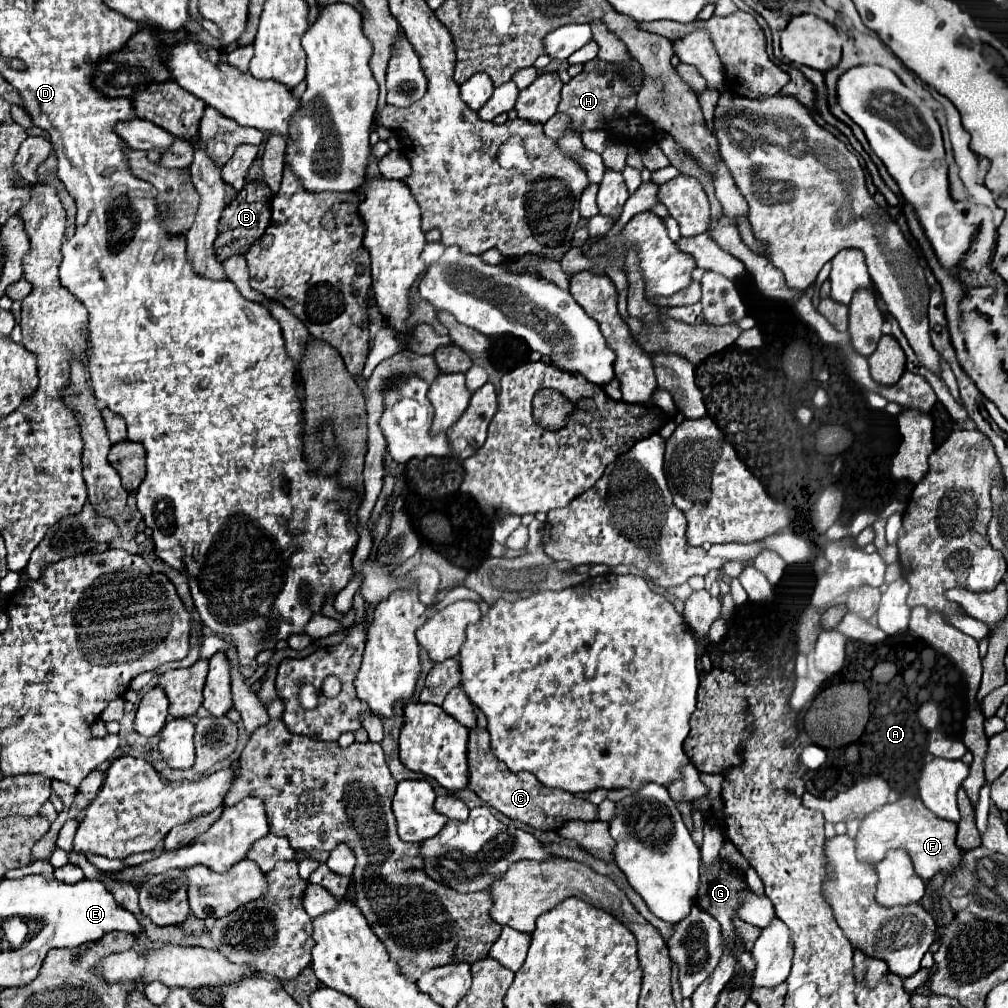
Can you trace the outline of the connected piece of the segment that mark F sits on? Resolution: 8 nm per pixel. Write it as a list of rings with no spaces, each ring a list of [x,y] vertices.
[[[905,795],[905,797],[897,799],[895,803],[887,803],[881,809],[869,813],[861,821],[861,829],[855,837],[855,841],[857,841],[859,859],[873,863],[873,865],[879,863],[891,849],[905,849],[911,855],[919,877],[929,881],[939,871],[945,875],[951,875],[959,865],[963,865],[961,863],[963,849],[957,849],[955,835],[957,835],[957,825],[953,821],[935,817],[923,805],[923,801],[919,797]]]

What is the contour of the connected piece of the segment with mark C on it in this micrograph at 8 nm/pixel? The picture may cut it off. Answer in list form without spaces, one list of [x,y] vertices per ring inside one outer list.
[[[475,727],[469,731],[467,763],[469,763],[467,787],[509,819],[517,819],[535,829],[557,829],[559,825],[573,819],[583,819],[583,821],[597,819],[597,805],[589,803],[587,799],[577,799],[571,793],[565,793],[563,789],[549,789],[541,785],[539,779],[533,777],[533,773],[511,773],[505,763],[493,757],[489,745],[489,733],[485,729]]]

